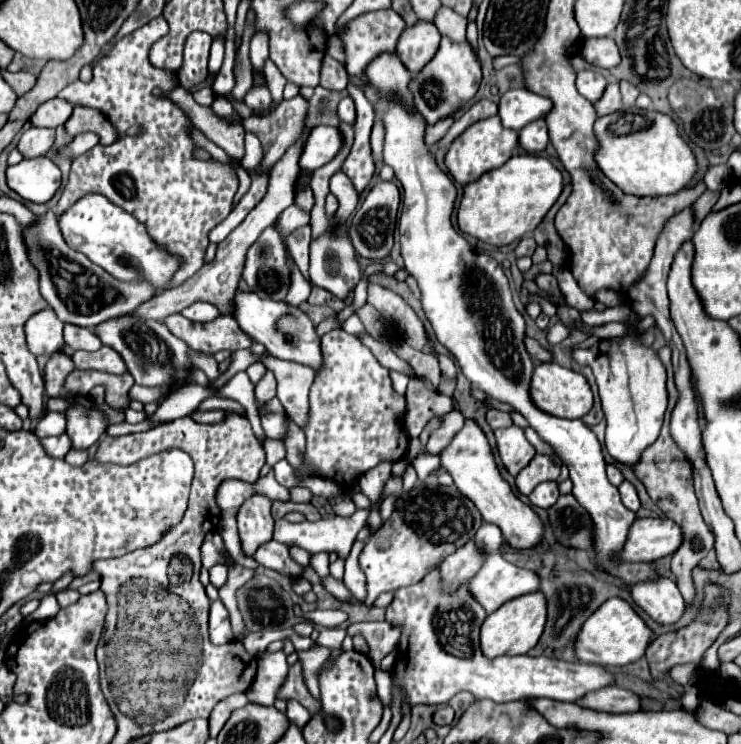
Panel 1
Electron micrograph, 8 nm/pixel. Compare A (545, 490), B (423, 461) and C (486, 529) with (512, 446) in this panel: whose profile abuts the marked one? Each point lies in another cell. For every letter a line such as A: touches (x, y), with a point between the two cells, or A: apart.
A: apart
B: apart
C: apart

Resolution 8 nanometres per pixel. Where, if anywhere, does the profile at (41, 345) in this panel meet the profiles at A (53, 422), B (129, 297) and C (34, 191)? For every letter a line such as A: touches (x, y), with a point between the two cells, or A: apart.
A: apart
B: touches (56, 315)
C: apart

